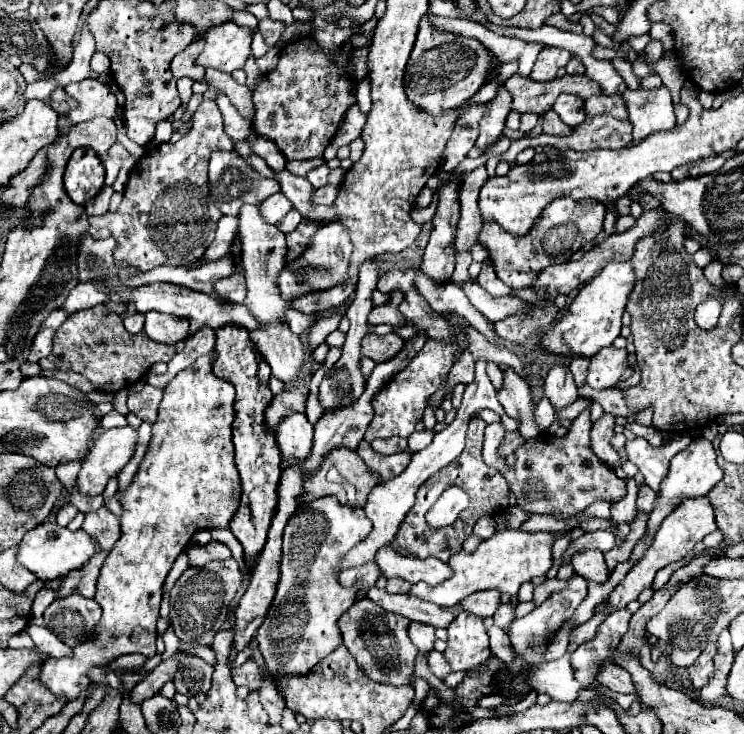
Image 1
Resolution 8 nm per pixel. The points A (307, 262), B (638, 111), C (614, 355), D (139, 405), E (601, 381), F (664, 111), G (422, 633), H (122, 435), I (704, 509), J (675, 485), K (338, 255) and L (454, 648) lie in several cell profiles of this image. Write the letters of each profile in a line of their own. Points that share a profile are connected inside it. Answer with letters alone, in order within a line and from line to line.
A K
B F
C E
D
G
H
I
J
L

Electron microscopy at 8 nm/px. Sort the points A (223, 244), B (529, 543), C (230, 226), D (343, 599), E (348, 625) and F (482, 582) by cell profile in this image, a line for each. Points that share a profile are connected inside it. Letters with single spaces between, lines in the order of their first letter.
A C
B F
D
E

